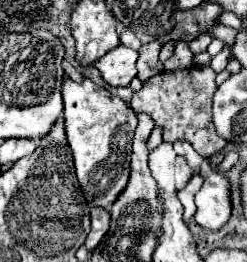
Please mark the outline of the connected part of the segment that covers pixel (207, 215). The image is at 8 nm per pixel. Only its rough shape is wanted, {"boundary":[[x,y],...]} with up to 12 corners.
{"boundary":[[189,146],[175,152],[203,178],[195,194],[195,222],[221,230],[231,216],[227,178]]}

